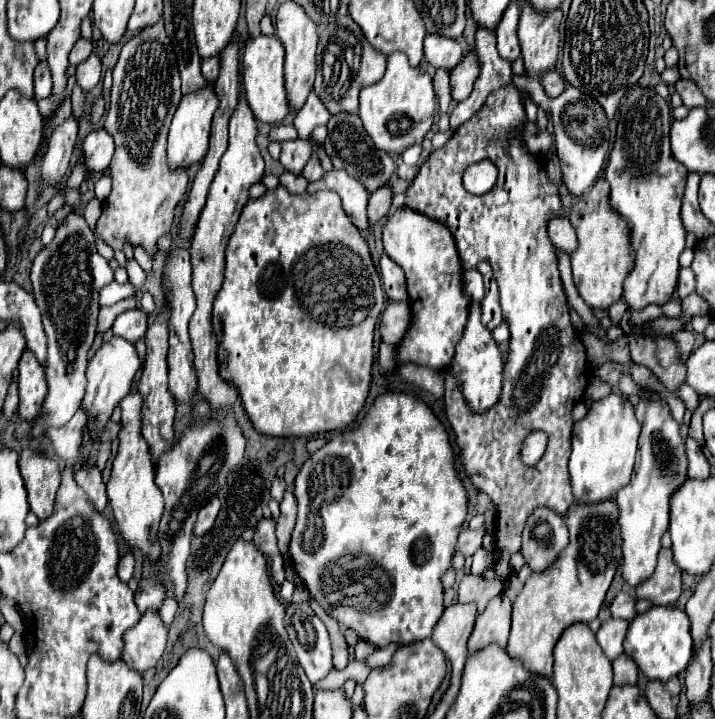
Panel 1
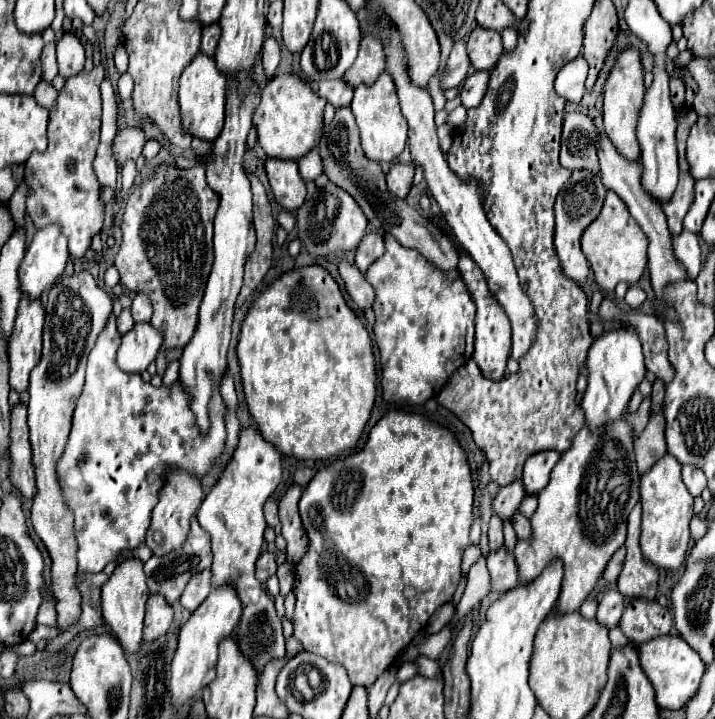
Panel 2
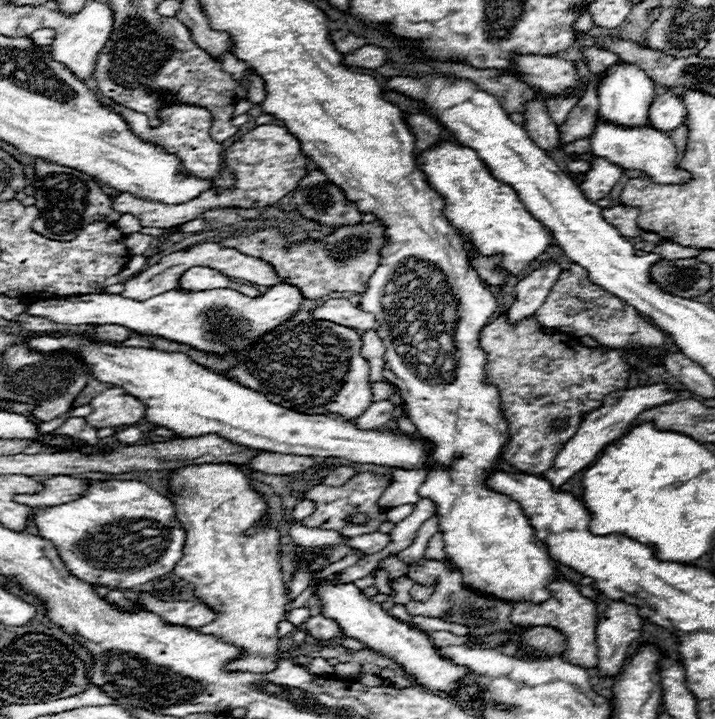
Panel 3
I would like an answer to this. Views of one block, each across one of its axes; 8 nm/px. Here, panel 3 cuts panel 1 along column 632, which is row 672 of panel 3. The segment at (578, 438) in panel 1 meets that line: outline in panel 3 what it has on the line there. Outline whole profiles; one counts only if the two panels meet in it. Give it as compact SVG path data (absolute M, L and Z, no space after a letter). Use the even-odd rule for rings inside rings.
M322 580L322 584L318 586L318 596L322 600L324 616L332 616L340 624L344 636L356 638L372 652L378 652L380 656L398 662L406 670L406 674L412 676L422 688L428 688L430 692L454 690L456 682L466 674L466 668L452 666L442 660L436 654L434 644L422 632L412 630L408 628L408 624L402 624L396 618L388 616L388 612L384 612L380 604L364 598L360 594L360 588L356 588L354 584L332 584L330 580Z

